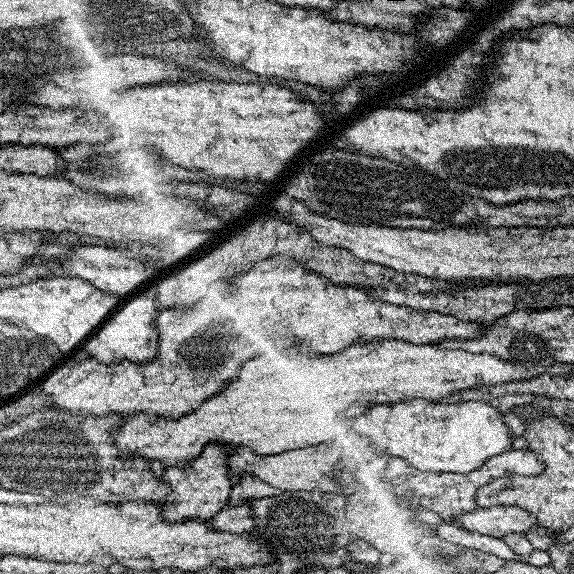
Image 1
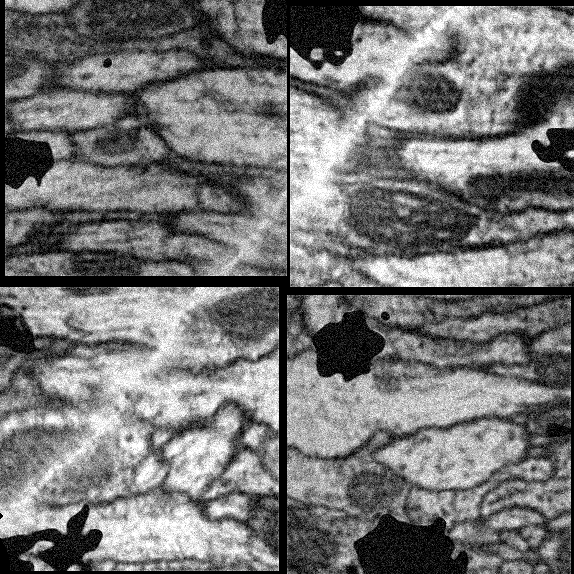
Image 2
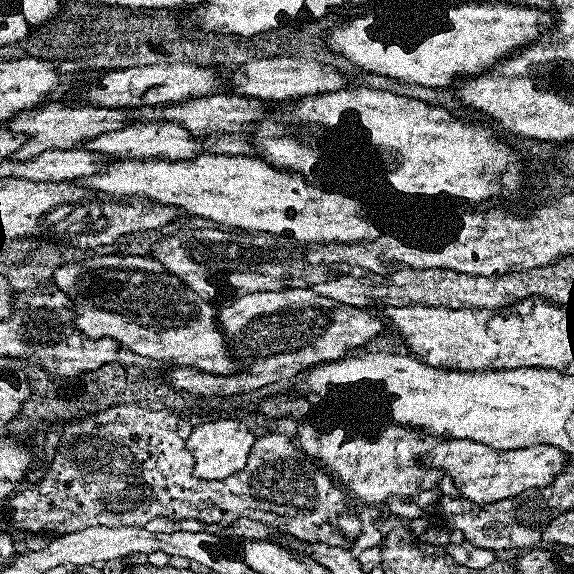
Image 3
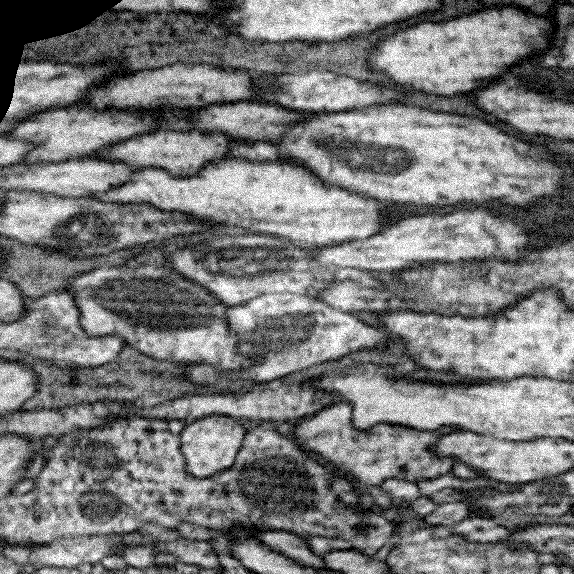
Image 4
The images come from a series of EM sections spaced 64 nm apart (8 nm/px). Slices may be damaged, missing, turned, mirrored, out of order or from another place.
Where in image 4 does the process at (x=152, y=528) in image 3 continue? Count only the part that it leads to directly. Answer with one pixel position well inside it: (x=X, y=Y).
(x=163, y=536)

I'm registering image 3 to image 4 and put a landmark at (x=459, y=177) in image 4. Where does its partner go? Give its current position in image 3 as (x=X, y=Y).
(x=459, y=181)

